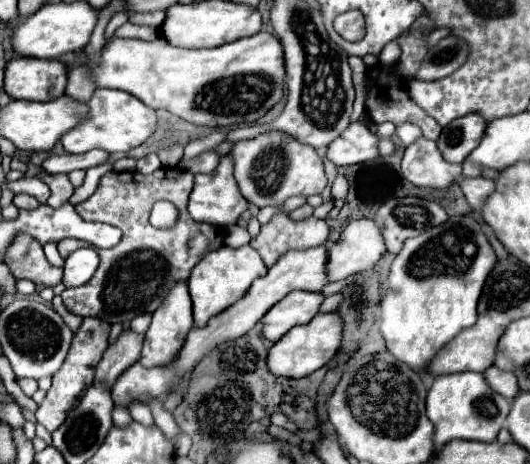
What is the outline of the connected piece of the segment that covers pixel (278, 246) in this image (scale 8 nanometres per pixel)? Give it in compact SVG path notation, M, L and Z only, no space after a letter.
M280 211L270 219L270 223L262 225L260 235L250 241L250 247L260 253L266 267L272 267L288 249L308 249L324 245L328 241L328 235L330 227L324 219L308 217L302 221L294 221L288 217L288 213Z

